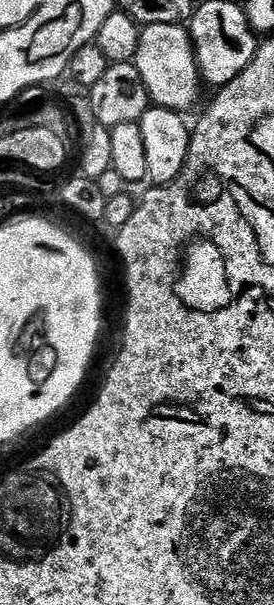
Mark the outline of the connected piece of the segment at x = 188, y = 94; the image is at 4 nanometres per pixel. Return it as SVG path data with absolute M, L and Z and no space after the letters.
M156 23L145 26L140 47L132 63L148 87L151 102L159 109L187 111L197 103L198 96L204 90L202 75L198 72L198 60L194 54L194 42L191 41L189 28L185 24Z

